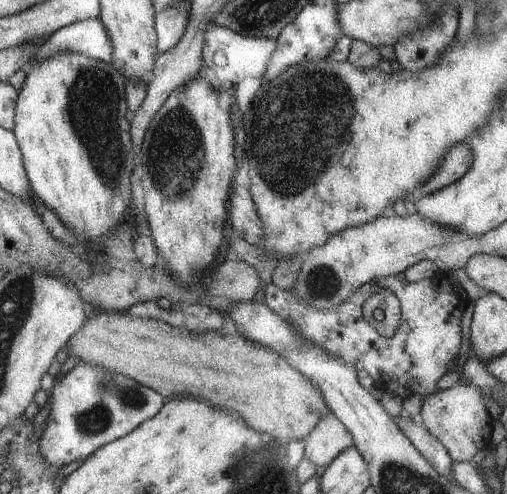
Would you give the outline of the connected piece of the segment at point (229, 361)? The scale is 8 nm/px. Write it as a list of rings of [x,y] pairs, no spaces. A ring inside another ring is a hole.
[[[97,309],[83,329],[67,344],[66,350],[68,355],[78,358],[79,364],[84,363],[131,378],[139,385],[156,389],[163,396],[192,395],[218,406],[240,409],[240,413],[244,413],[242,417],[248,417],[248,421],[252,423],[251,429],[272,434],[283,444],[305,440],[321,420],[331,413],[323,395],[303,374],[271,350],[244,340],[237,331],[228,335],[221,335],[218,331],[194,335],[159,320],[138,318],[116,310]]]

